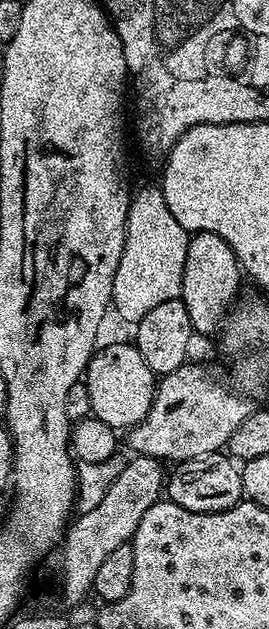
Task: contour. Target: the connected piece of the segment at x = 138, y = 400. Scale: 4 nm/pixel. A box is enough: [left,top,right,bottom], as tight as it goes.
[82,343,158,430]

